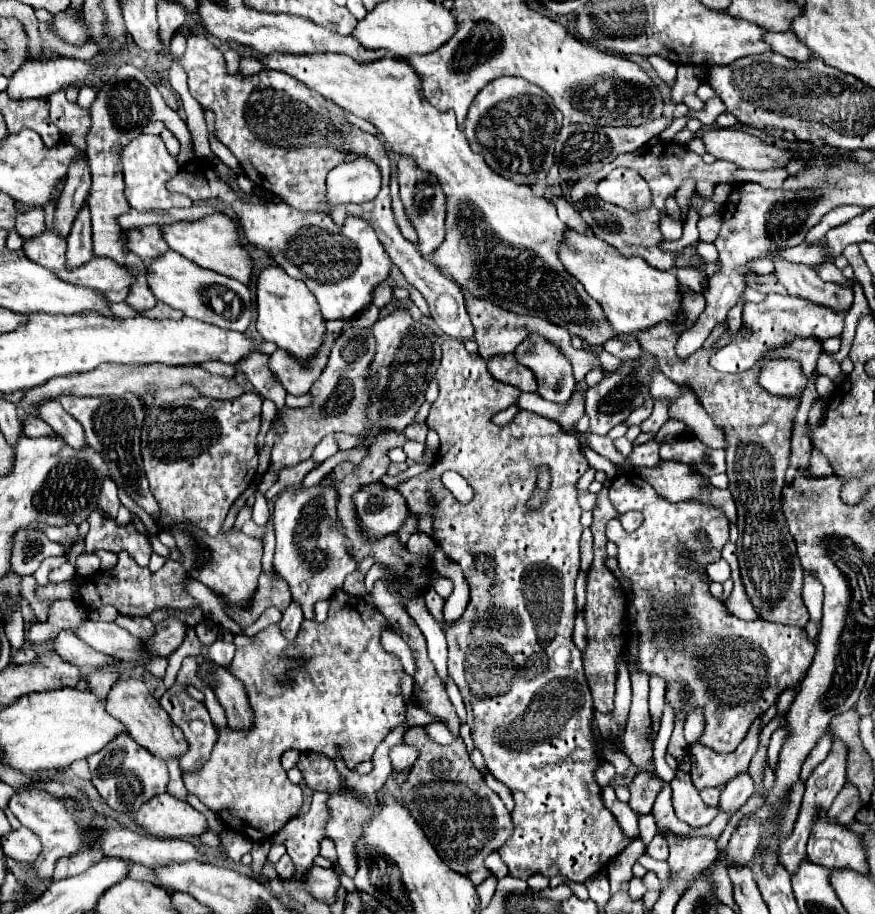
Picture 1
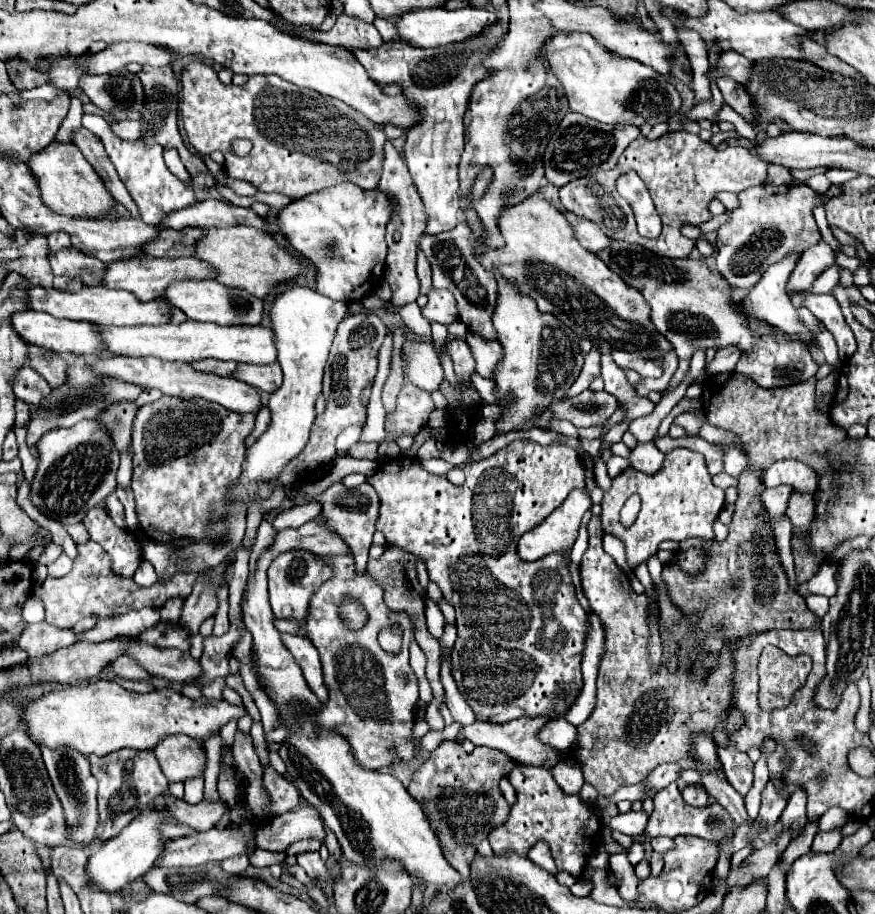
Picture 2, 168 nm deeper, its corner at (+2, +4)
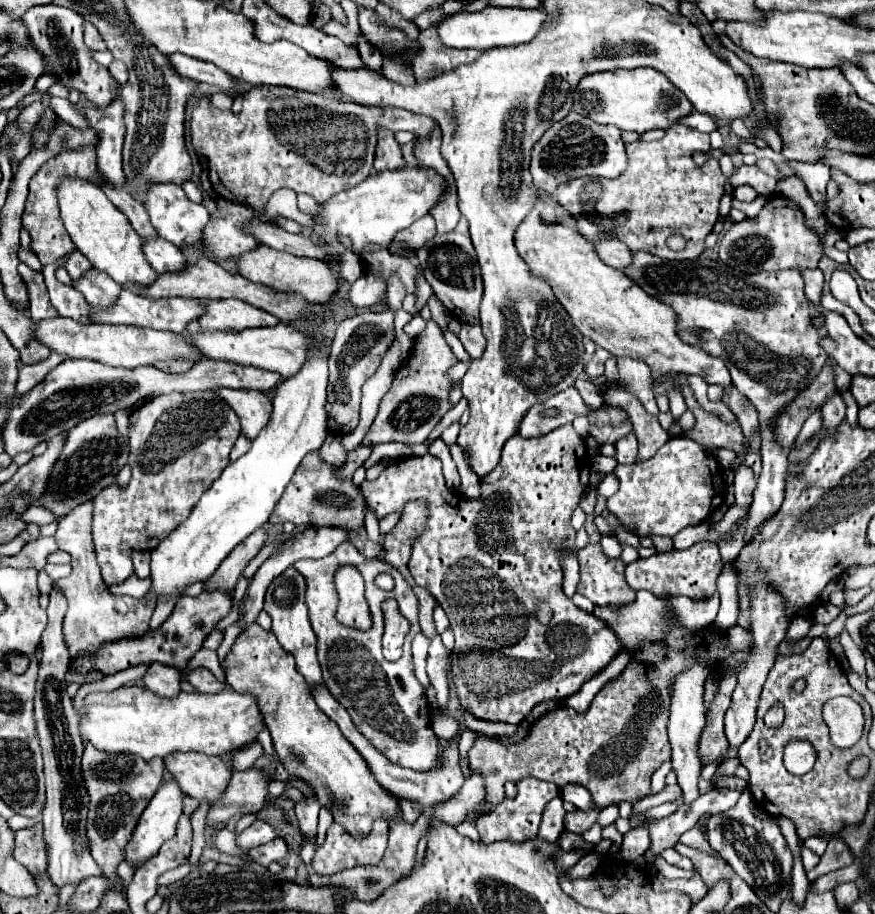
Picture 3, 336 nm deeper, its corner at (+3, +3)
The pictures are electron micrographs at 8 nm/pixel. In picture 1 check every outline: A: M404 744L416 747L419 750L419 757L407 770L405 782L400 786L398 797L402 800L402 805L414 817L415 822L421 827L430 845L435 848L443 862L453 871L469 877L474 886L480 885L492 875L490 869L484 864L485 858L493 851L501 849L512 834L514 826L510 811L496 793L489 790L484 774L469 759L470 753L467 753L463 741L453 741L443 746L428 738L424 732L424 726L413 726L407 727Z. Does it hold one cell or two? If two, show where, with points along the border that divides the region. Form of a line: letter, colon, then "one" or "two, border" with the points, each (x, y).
A: one

